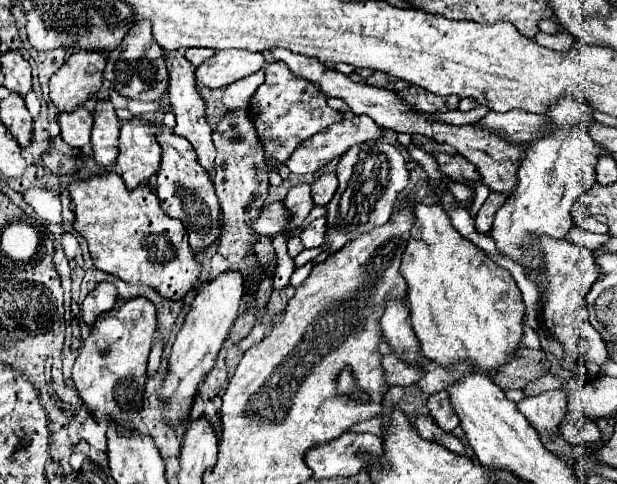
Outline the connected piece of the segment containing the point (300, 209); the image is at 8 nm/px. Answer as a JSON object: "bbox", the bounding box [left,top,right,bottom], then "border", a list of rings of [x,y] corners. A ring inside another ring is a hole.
{"bbox":[284,185,314,241],"border":[[[296,185],[288,191],[286,199],[284,199],[284,207],[290,213],[288,215],[288,231],[284,231],[284,239],[288,241],[292,237],[294,231],[298,231],[298,227],[304,223],[304,219],[310,215],[314,201],[310,197],[310,185]]]}

